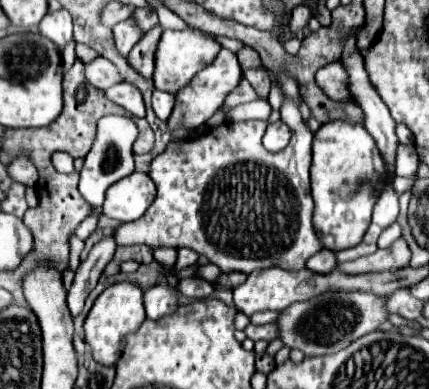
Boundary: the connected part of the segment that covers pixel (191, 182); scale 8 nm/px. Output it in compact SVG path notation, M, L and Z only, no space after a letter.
M274 69L272 73L274 73L276 83L280 83L280 91L284 93L284 103L282 103L280 113L281 120L292 130L292 138L290 139L290 143L288 143L288 147L282 149L280 153L270 153L270 151L264 149L264 145L262 145L262 135L264 135L264 131L266 131L266 121L242 121L242 123L225 121L224 125L214 129L206 129L204 135L194 137L194 139L188 139L188 141L182 143L182 145L170 143L168 149L166 149L162 155L158 155L158 157L152 161L152 165L150 165L150 177L152 177L152 181L156 183L156 189L158 189L158 195L156 195L156 199L154 199L154 205L148 207L148 211L146 211L140 219L130 221L130 223L122 223L122 225L114 231L114 241L116 241L118 245L144 243L144 245L148 245L148 247L152 247L152 249L156 249L156 247L174 247L174 249L178 249L178 247L190 247L190 249L194 249L196 253L206 255L208 261L214 263L214 265L218 265L224 273L226 273L226 271L228 271L228 273L230 273L230 271L252 273L252 271L256 271L256 269L266 269L266 267L302 269L304 263L306 263L306 259L312 257L314 253L318 253L318 251L324 247L322 241L318 239L316 229L314 229L314 223L312 223L312 217L314 217L314 201L312 201L312 195L310 195L310 161L312 161L312 149L310 149L310 145L312 145L312 131L304 125L302 115L300 114L298 104L302 99L300 99L300 91L298 85L296 85L296 81L292 79L292 75L290 75L286 69Z

